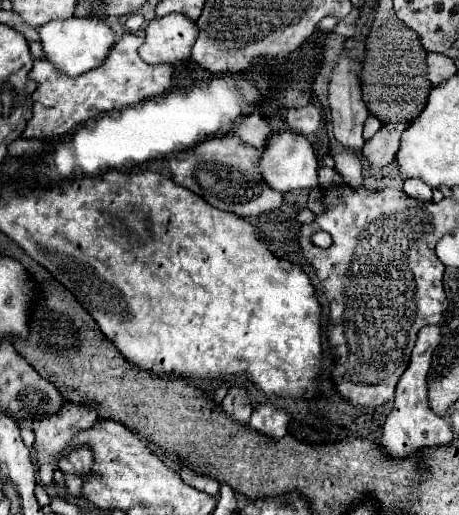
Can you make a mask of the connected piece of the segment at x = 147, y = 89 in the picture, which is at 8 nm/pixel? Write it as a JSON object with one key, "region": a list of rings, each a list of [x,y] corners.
{"region":[[[125,34],[111,48],[107,60],[99,68],[93,68],[75,78],[65,76],[63,72],[53,68],[53,64],[49,64],[47,60],[35,60],[31,78],[39,82],[39,88],[33,94],[33,118],[29,120],[23,138],[37,138],[37,140],[47,140],[51,136],[59,138],[73,132],[75,128],[95,118],[97,114],[113,110],[113,106],[131,106],[151,96],[163,94],[171,86],[173,66],[145,64],[137,54],[139,44],[143,44],[143,36]]]}

